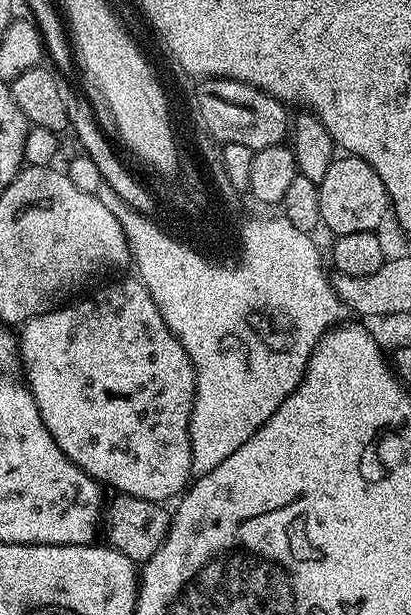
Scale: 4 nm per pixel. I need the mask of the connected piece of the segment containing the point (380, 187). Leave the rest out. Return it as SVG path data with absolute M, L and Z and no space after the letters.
M339 155L328 166L324 180L318 183L320 194L320 218L324 228L335 237L344 234L360 234L381 229L382 219L388 216L388 197L380 174L358 156Z

